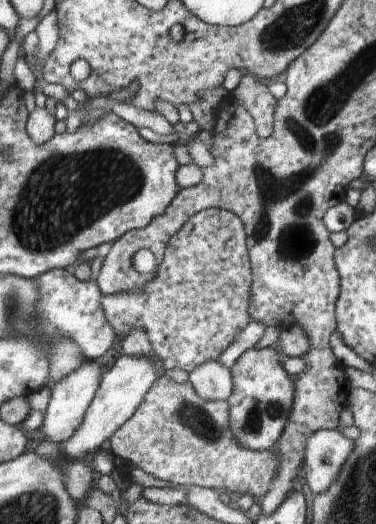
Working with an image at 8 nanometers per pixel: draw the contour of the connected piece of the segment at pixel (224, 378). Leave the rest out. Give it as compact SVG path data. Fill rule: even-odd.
M210 360L189 374L189 382L196 388L201 399L227 402L232 397L235 381L232 372L217 360Z

